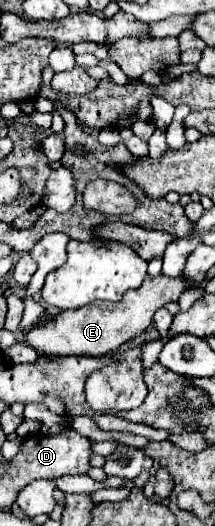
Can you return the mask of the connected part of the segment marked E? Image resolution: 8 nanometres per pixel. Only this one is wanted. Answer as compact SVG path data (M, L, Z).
M168 276L146 278L146 282L138 290L128 290L122 302L92 302L90 306L82 306L78 310L66 310L52 316L46 324L34 326L28 334L24 344L34 348L38 354L46 356L104 356L112 354L122 346L126 340L134 338L142 330L152 324L154 312L164 306L166 302L178 302L180 294L188 288L188 282Z

